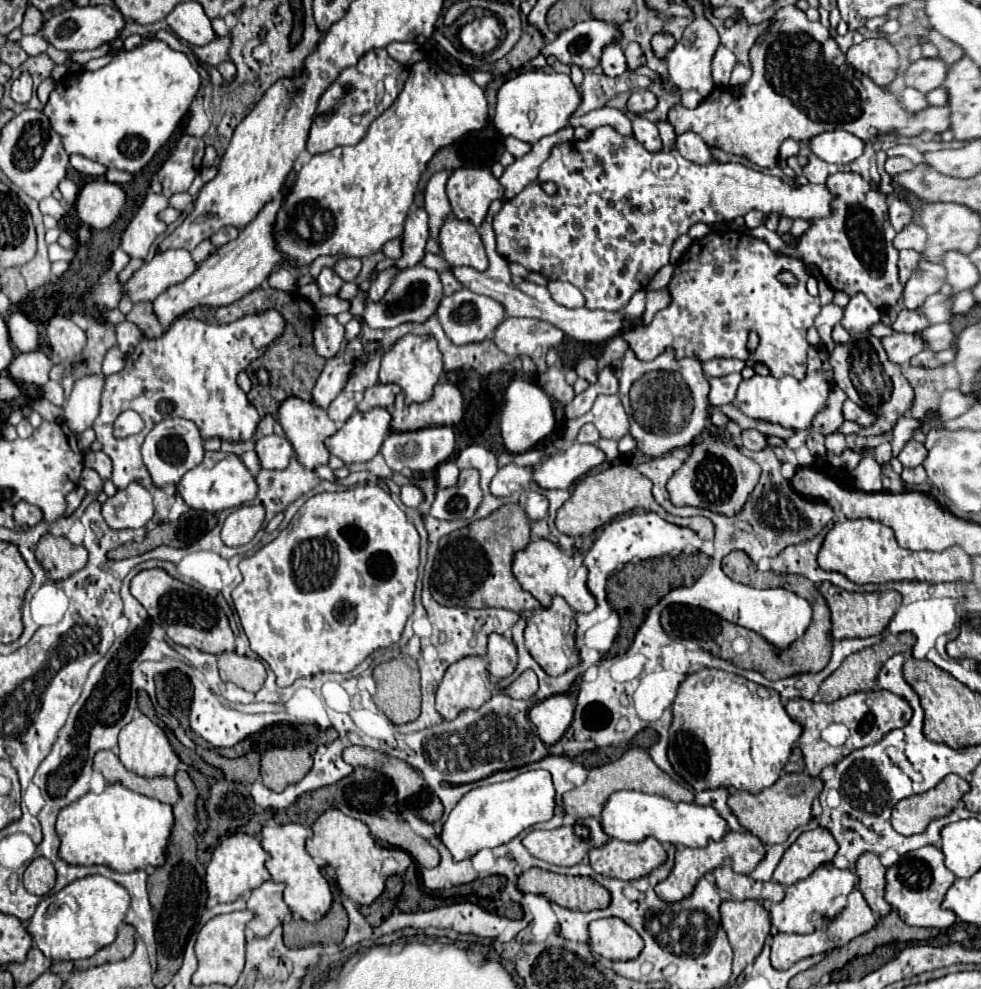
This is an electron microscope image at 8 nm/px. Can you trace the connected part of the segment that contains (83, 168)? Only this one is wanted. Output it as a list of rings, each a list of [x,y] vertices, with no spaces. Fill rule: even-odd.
[[[70,155],[70,165],[84,173],[84,175],[104,175],[108,169],[102,165],[102,163],[96,163],[96,161],[90,161],[86,157],[80,157],[80,155]]]

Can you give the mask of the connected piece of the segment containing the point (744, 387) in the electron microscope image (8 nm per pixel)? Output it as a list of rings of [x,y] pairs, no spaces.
[[[810,347],[804,379],[796,379],[792,375],[786,375],[782,379],[776,379],[772,375],[766,375],[766,377],[754,375],[740,383],[732,405],[752,419],[780,423],[790,429],[806,429],[810,427],[816,411],[824,407],[832,385],[834,385],[834,379],[832,379],[832,365],[828,361],[828,351],[822,347]]]

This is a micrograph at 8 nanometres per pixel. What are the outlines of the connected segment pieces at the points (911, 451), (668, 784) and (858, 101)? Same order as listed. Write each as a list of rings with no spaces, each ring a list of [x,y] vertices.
[[[910,439],[910,441],[906,443],[906,447],[902,449],[902,453],[898,455],[898,461],[900,461],[906,469],[922,465],[924,459],[926,459],[926,447],[924,447],[924,443],[918,443],[916,439]]]
[[[631,747],[618,759],[612,761],[608,765],[602,767],[594,767],[588,773],[588,779],[584,785],[568,791],[564,795],[564,811],[570,817],[600,817],[602,813],[602,805],[608,801],[608,797],[616,791],[622,789],[634,789],[634,791],[642,791],[642,793],[652,793],[652,795],[662,795],[668,797],[670,801],[684,801],[684,803],[692,803],[694,801],[694,793],[682,785],[678,785],[668,773],[664,773],[648,754],[647,749],[643,747]]]
[[[794,5],[782,7],[772,17],[770,29],[758,43],[750,51],[752,77],[740,87],[738,95],[730,85],[714,87],[696,109],[686,109],[684,105],[670,109],[668,121],[678,135],[694,131],[710,147],[744,155],[752,163],[770,169],[778,163],[778,147],[788,137],[806,145],[818,133],[844,129],[862,141],[872,141],[876,135],[890,131],[914,137],[922,131],[942,133],[950,127],[948,107],[906,113],[892,93],[846,63],[826,27],[808,21],[804,11]]]

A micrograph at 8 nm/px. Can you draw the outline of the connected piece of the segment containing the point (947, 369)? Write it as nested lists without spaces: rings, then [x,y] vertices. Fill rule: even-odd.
[[[952,363],[944,365],[944,381],[946,381],[948,389],[960,389],[960,377],[958,377],[958,371],[954,369]]]

